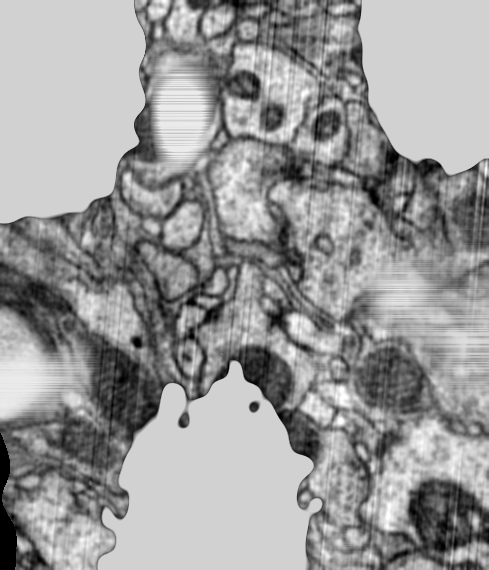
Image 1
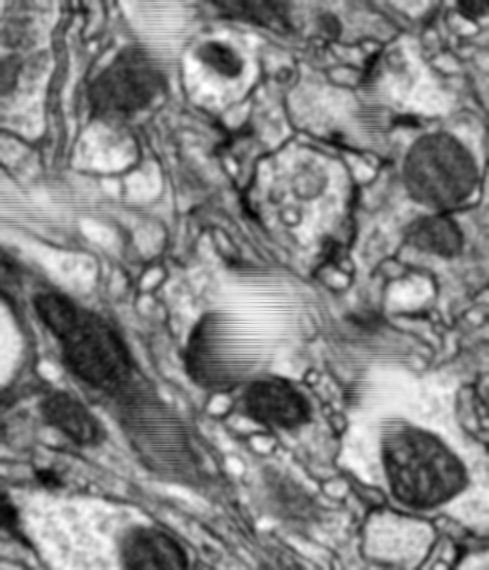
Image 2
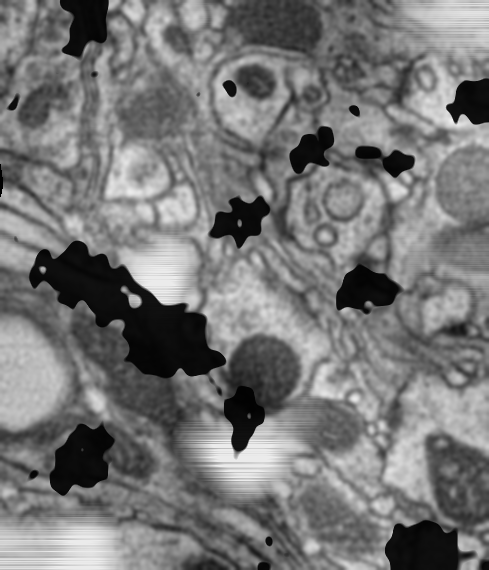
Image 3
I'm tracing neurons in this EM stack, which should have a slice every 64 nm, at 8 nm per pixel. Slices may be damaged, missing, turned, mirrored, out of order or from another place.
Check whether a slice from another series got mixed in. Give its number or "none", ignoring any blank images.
none

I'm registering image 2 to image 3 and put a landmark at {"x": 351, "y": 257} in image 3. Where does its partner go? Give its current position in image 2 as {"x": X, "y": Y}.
{"x": 314, "y": 237}

